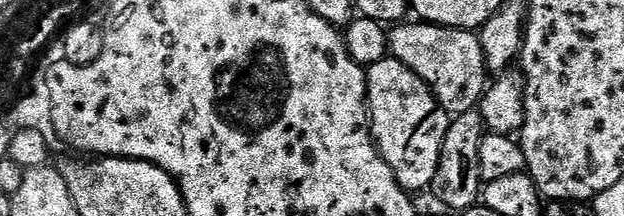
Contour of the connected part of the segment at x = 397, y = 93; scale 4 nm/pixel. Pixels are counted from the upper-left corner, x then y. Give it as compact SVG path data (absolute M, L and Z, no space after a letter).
M386 56L374 66L368 67L367 105L373 141L377 143L377 150L391 168L397 183L407 192L428 191L435 180L435 168L439 168L439 152L443 152L443 136L447 136L451 115L437 103L428 84L419 76L415 76L415 72L411 72L411 68L407 68L399 59L392 56Z

